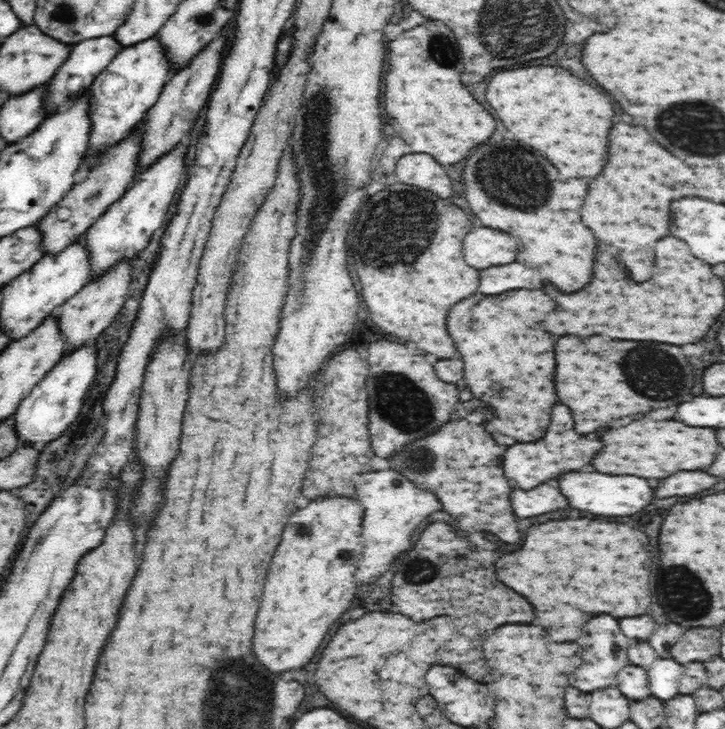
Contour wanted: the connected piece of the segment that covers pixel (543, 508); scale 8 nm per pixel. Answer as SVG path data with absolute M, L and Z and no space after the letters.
M546 484L534 488L534 490L528 490L528 492L512 490L510 500L512 500L512 508L514 508L516 516L520 516L520 518L540 516L540 514L562 510L568 506L568 502L560 494L560 490L546 486Z

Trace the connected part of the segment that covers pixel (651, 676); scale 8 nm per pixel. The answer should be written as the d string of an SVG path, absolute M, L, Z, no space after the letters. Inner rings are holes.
M660 658L648 668L648 682L652 697L660 700L670 700L680 694L678 684L680 676L684 674L684 666L674 662L672 658Z

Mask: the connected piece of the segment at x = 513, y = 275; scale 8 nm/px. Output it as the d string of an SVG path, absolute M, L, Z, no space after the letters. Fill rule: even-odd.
M512 262L506 266L496 266L480 272L480 292L482 294L502 294L508 290L518 290L518 288L528 288L536 290L542 288L542 278L538 270L528 268L520 262Z

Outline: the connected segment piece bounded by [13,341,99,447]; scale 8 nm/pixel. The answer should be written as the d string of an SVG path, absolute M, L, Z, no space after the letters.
M96 341L86 342L84 346L66 353L34 388L21 400L13 415L20 446L36 445L44 447L56 441L66 428L78 418L84 398L91 383L96 382Z

